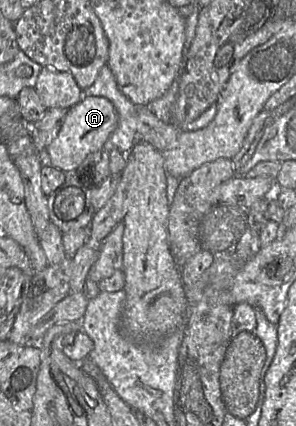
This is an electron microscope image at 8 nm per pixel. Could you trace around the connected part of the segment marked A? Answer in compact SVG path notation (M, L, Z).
M84 96L68 110L58 135L49 145L48 163L65 173L76 169L86 157L104 146L117 124L118 113L110 100Z

